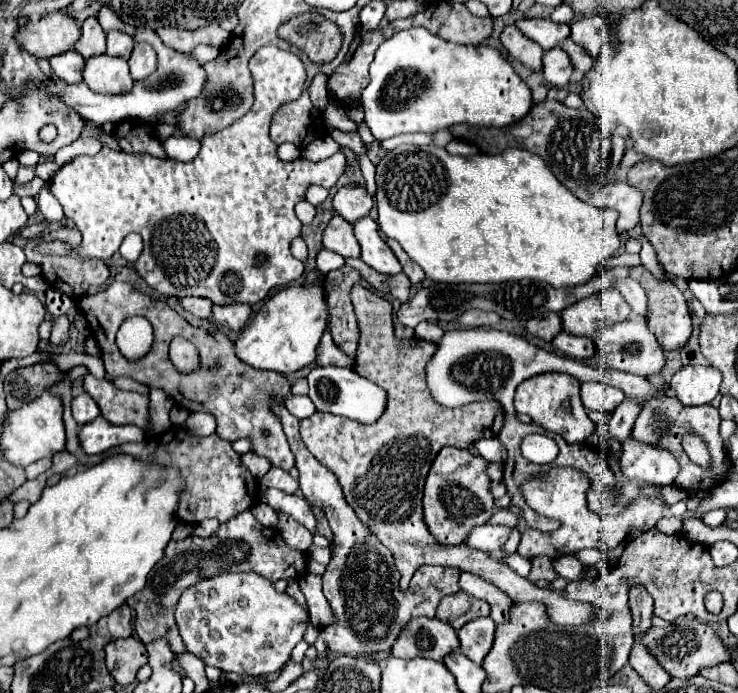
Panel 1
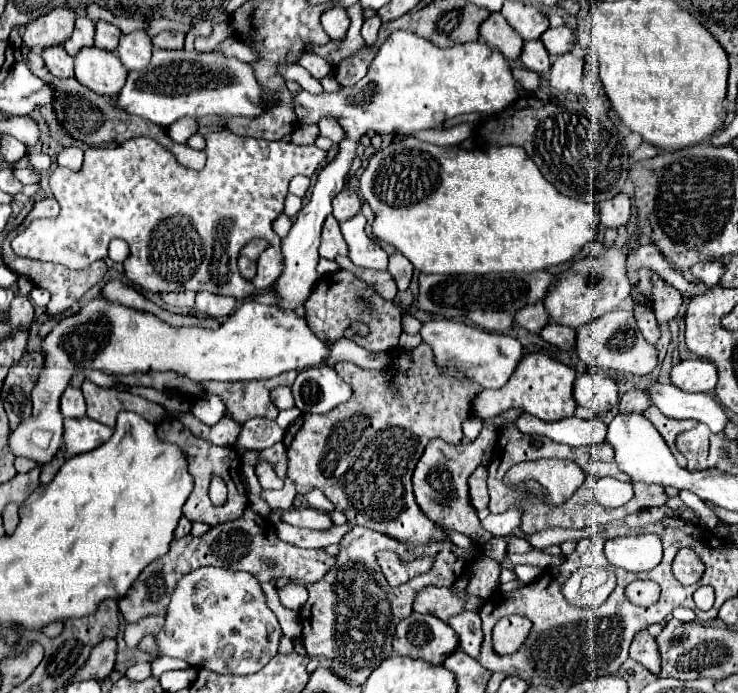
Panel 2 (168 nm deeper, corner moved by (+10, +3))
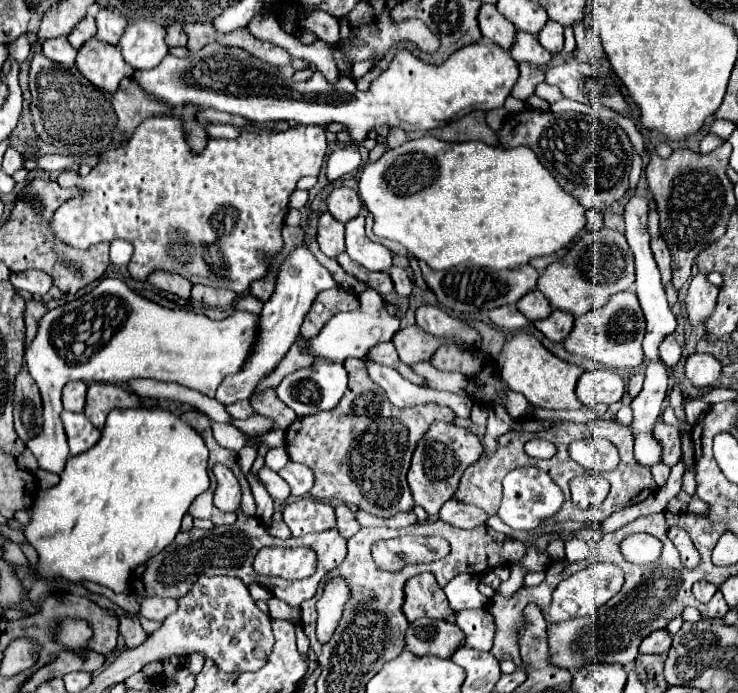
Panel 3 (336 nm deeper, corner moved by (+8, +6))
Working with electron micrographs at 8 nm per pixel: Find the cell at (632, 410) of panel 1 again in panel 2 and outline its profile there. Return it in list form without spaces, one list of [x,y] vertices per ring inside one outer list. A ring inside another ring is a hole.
[[[628,388],[620,400],[620,412],[644,412],[650,406],[652,400],[648,398],[646,388]]]

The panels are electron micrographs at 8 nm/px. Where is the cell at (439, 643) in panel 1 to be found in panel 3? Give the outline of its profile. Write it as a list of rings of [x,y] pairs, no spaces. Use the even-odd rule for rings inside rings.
[[[430,617],[412,623],[404,639],[406,649],[414,655],[434,655],[440,659],[450,659],[464,645],[464,633],[458,625]]]

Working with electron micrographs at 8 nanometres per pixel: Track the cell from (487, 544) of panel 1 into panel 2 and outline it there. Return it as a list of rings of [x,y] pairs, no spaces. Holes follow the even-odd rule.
[[[508,506],[508,510],[502,514],[488,514],[482,520],[482,526],[494,536],[508,536],[512,534],[514,528],[520,528],[522,514],[524,514],[522,506]]]

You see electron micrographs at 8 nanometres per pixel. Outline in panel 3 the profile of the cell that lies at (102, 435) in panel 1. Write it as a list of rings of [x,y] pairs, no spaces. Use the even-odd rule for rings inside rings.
[[[64,411],[62,413],[62,421],[64,421],[66,435],[68,435],[70,455],[78,455],[78,453],[88,451],[102,437],[102,431],[100,429],[94,429],[94,425],[82,413]]]

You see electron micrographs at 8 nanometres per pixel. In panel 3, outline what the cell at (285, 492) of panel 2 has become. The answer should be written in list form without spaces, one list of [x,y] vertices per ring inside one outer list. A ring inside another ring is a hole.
[[[288,461],[278,471],[278,475],[292,487],[292,497],[304,497],[310,491],[310,487],[314,485],[312,471],[306,465],[302,465],[302,463]]]

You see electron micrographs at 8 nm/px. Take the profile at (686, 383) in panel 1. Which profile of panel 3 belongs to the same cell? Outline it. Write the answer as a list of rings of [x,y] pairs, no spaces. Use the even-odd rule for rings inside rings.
[[[692,353],[686,359],[686,379],[696,387],[710,387],[718,381],[722,365],[710,353]]]

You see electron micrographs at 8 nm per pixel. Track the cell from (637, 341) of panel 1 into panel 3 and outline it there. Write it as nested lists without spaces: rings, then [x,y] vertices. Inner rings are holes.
[[[622,291],[616,293],[616,297],[612,295],[612,299],[604,307],[592,309],[586,315],[576,317],[574,329],[568,335],[568,341],[564,341],[564,347],[574,355],[602,363],[610,369],[636,369],[644,363],[642,351],[644,331],[646,321],[634,291]]]

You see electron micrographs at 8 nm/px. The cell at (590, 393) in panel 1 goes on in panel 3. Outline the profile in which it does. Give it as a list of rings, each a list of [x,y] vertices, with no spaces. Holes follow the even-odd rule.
[[[610,369],[586,371],[576,385],[576,395],[586,407],[596,407],[600,403],[612,405],[624,395],[624,381],[618,373]]]

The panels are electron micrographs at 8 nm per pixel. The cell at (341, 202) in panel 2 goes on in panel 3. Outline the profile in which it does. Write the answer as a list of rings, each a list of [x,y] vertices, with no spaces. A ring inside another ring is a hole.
[[[338,187],[328,197],[328,211],[340,223],[346,223],[346,221],[354,219],[356,215],[360,215],[362,201],[360,201],[360,197],[358,197],[356,191],[352,191],[348,187]]]

